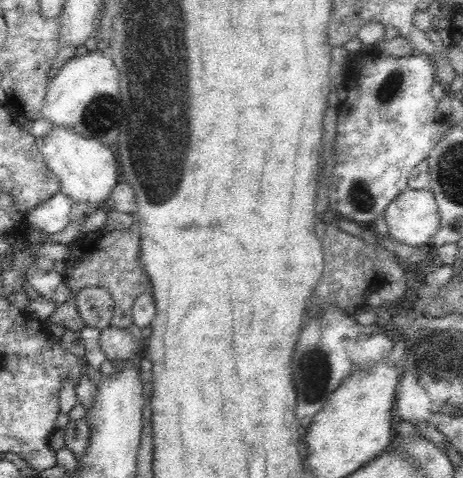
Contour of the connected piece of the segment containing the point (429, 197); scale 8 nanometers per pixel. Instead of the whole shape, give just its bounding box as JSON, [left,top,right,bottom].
[384,187,441,245]

